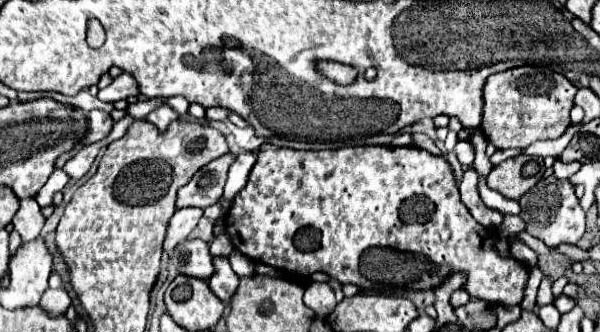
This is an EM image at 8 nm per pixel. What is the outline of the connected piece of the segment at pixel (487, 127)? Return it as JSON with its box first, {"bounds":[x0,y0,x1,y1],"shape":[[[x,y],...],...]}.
{"bounds":[482,66,576,150],"shape":[[[516,66],[494,74],[484,86],[482,132],[498,150],[526,148],[536,140],[560,138],[570,124],[570,108],[574,106],[576,86],[562,74],[546,66]]]}

